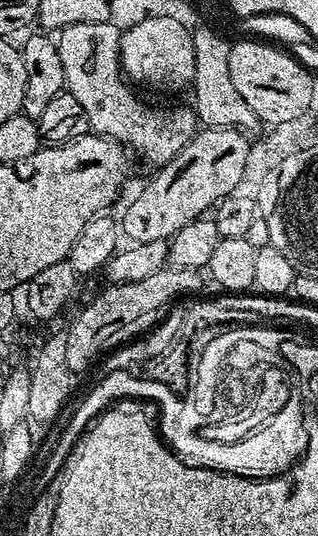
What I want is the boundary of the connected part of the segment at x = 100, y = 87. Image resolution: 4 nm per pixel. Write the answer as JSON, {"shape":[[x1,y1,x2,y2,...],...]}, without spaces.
{"shape":[[80,23,60,32,57,48,59,58,63,60,65,90,70,91,79,105,83,105,92,134,116,139,134,156,142,155,147,162,153,163,154,168,164,167,197,134,199,120,196,110,189,105,152,107,132,91,133,87,127,82,121,65,120,43,123,31,115,23]]}

